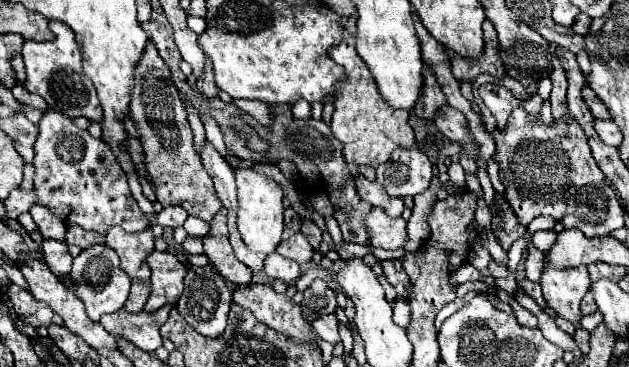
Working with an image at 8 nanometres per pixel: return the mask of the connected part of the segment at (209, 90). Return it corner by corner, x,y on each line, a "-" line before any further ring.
205,58
205,68
203,68
203,74
197,78
197,88
207,96
217,96
217,86
213,82
213,66
211,66
211,60

